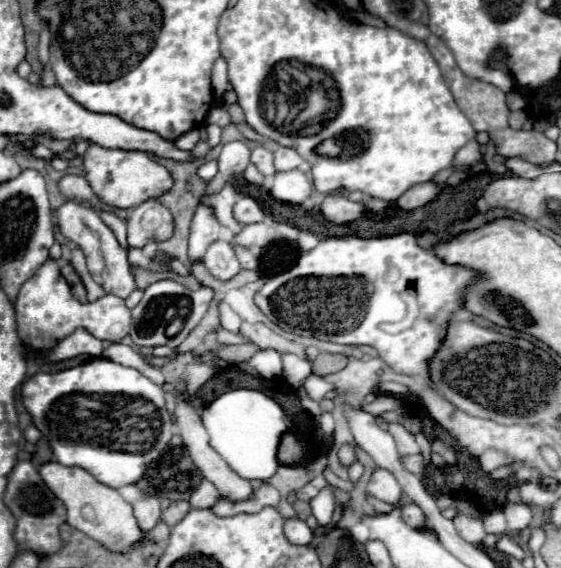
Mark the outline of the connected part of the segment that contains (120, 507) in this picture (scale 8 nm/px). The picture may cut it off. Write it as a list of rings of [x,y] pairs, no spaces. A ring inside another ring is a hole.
[[[55,460],[41,464],[39,474],[43,478],[43,482],[49,486],[49,490],[53,490],[53,494],[57,494],[57,498],[61,498],[67,506],[67,522],[81,530],[83,534],[87,534],[89,538],[101,542],[107,550],[113,552],[129,552],[133,542],[141,540],[145,536],[145,532],[141,532],[141,528],[137,526],[137,520],[133,518],[133,508],[131,504],[127,504],[117,490],[97,482],[87,470],[77,468],[77,466],[63,466]]]

